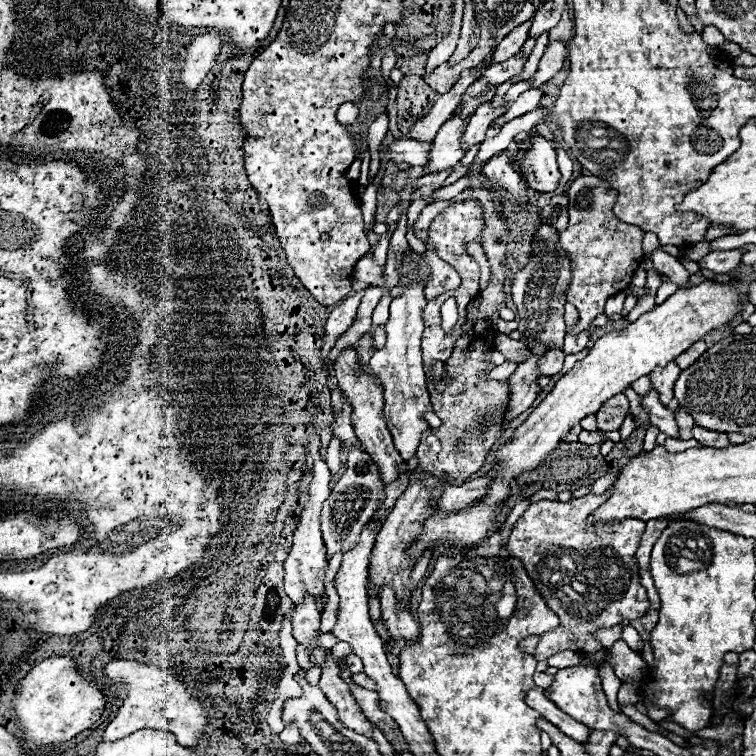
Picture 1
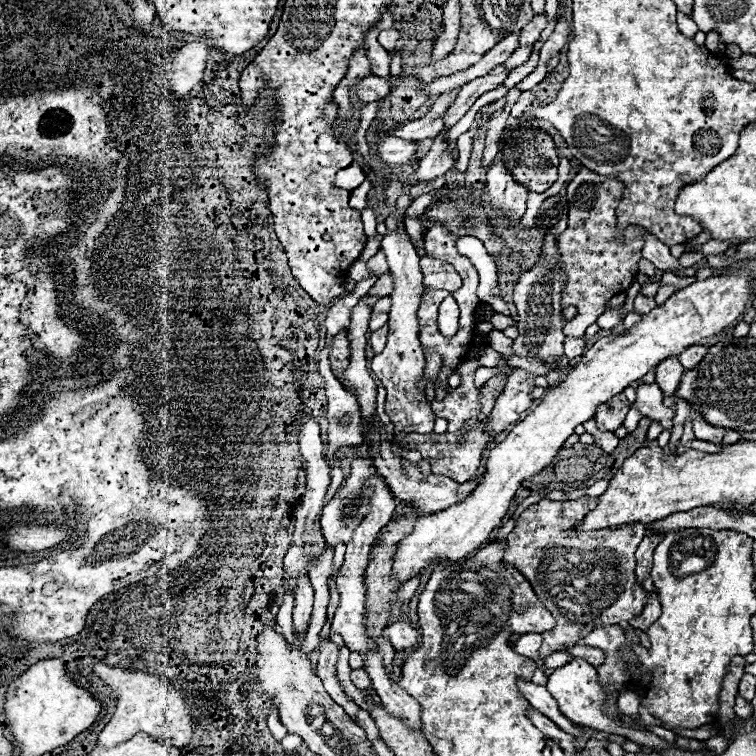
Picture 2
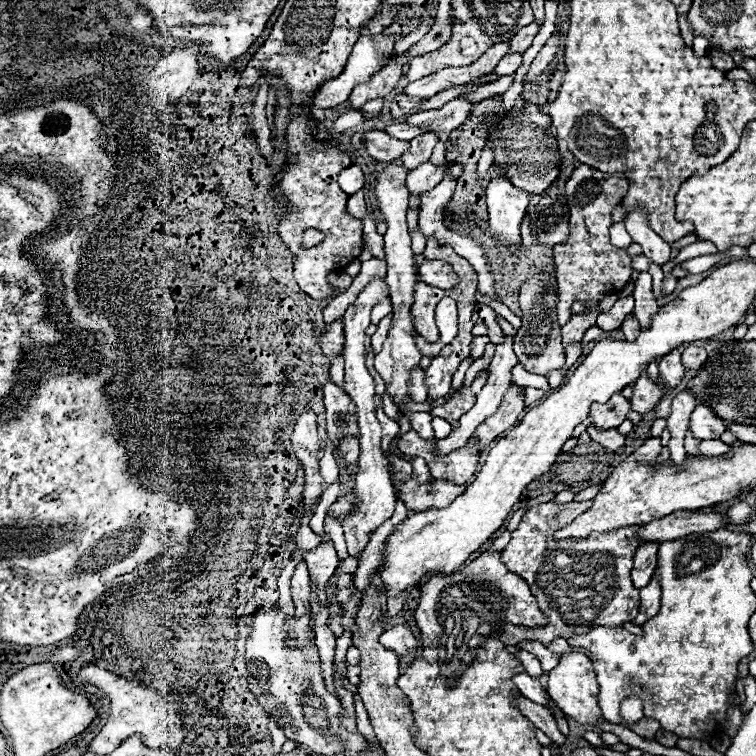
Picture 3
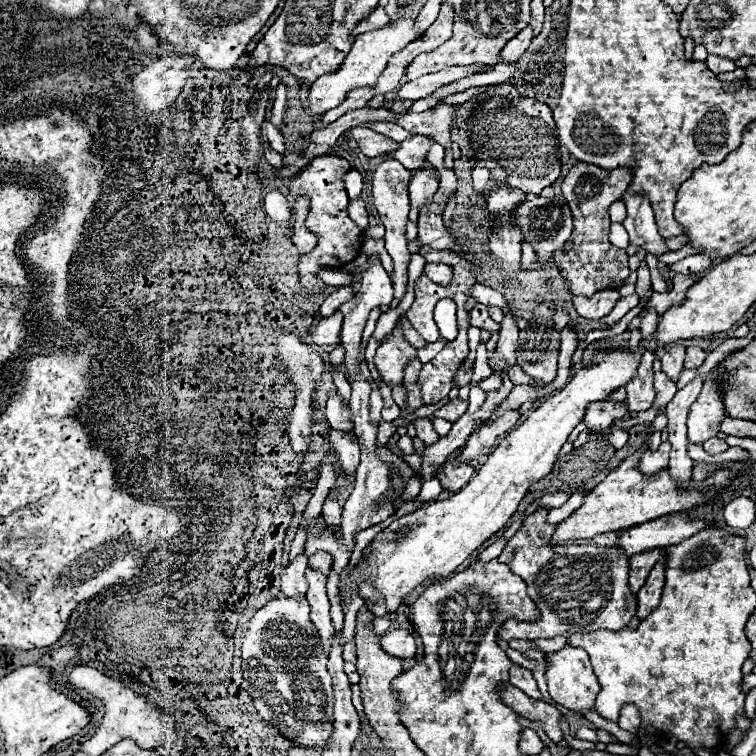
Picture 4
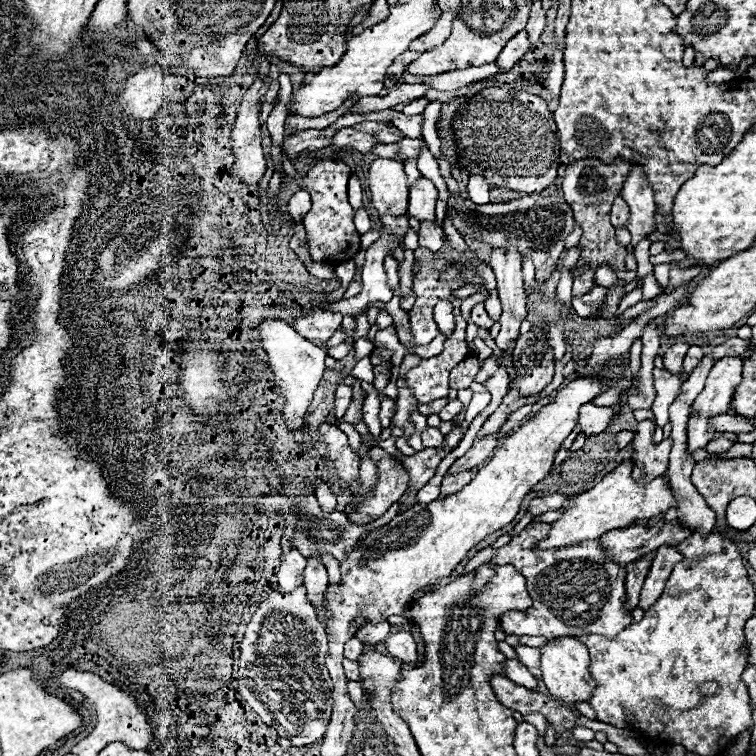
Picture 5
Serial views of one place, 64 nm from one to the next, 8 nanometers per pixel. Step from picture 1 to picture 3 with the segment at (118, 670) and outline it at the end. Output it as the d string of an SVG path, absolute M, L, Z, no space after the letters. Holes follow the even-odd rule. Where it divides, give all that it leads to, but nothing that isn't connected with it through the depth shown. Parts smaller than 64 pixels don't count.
M90 664L86 668L80 670L78 678L98 686L100 690L104 690L110 698L110 716L108 722L104 724L104 728L100 730L100 734L92 740L92 744L88 746L88 750L96 752L96 754L104 754L104 752L112 752L112 748L116 748L118 744L122 744L126 738L140 734L144 736L144 744L148 748L162 748L162 746L170 746L170 748L178 748L184 738L186 738L186 730L182 728L182 716L180 710L176 706L176 700L172 696L164 696L162 692L146 686L144 682L136 682L136 680L128 680L124 676L118 676L114 672L108 672L96 664Z

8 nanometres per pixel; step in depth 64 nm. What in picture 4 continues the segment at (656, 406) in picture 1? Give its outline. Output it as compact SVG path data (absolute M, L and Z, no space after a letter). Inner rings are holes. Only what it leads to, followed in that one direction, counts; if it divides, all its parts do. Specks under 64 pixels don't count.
M644 352L642 362L638 366L638 376L626 384L628 390L628 408L632 412L644 412L648 408L652 408L654 398L656 398L656 390L652 386L652 360L654 360L654 352Z

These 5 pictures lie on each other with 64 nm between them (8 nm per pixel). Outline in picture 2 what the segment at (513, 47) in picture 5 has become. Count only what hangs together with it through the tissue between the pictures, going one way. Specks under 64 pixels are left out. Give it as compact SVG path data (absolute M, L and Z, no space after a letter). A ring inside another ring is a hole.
M536 14L534 20L522 28L522 36L520 36L520 46L522 44L534 44L540 38L540 32L546 28L548 20L546 14Z

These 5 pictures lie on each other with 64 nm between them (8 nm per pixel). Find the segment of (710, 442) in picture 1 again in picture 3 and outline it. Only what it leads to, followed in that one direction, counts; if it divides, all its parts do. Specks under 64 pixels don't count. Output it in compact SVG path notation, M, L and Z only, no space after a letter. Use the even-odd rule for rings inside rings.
M698 404L690 416L690 430L698 440L718 440L726 432L726 424L706 404Z

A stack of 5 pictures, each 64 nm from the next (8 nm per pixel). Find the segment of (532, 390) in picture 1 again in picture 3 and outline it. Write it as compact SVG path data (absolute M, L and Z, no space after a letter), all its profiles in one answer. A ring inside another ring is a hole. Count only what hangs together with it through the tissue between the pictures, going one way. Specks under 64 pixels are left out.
M512 384L504 396L502 396L502 402L498 406L498 410L484 422L476 428L476 436L478 440L470 438L472 442L478 442L478 450L486 450L490 442L494 442L504 430L512 428L516 422L518 422L518 416L524 412L526 408L526 396L520 392L520 386Z

